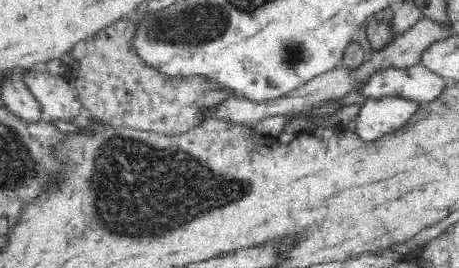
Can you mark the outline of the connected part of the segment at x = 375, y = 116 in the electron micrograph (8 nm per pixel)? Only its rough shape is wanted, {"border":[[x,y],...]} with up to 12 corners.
{"border":[[404,97],[366,98],[353,130],[371,143],[417,109]]}

